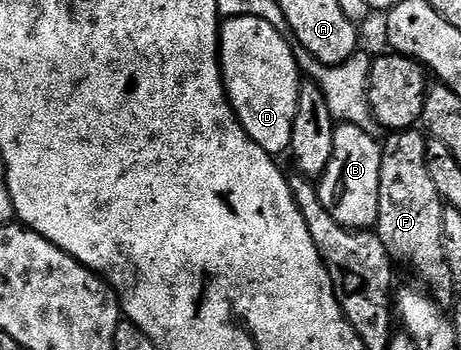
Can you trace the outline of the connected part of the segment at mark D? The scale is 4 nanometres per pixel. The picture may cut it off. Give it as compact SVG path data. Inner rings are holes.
M230 17L221 26L221 74L231 107L249 138L274 155L290 152L303 84L294 46L281 32L261 17Z

